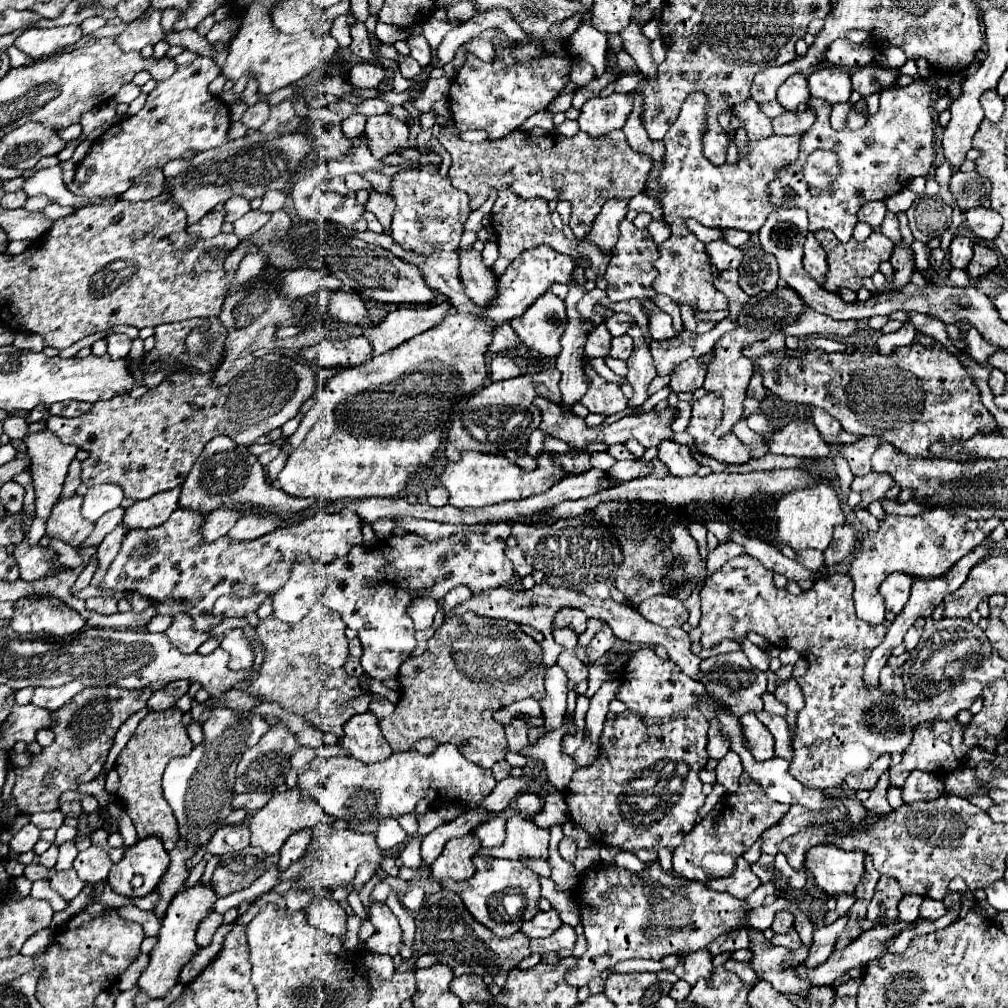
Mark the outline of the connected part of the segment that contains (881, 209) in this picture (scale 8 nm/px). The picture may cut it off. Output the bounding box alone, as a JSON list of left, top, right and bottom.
[857,201,887,227]

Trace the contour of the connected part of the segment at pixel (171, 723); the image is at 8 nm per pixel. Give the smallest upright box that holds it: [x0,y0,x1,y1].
[115,707,193,851]

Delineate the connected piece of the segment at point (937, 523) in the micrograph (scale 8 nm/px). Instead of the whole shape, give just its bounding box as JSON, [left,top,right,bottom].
[849,507,999,625]

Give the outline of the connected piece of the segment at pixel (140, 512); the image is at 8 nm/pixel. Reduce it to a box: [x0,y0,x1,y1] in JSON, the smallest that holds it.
[123,489,181,529]

